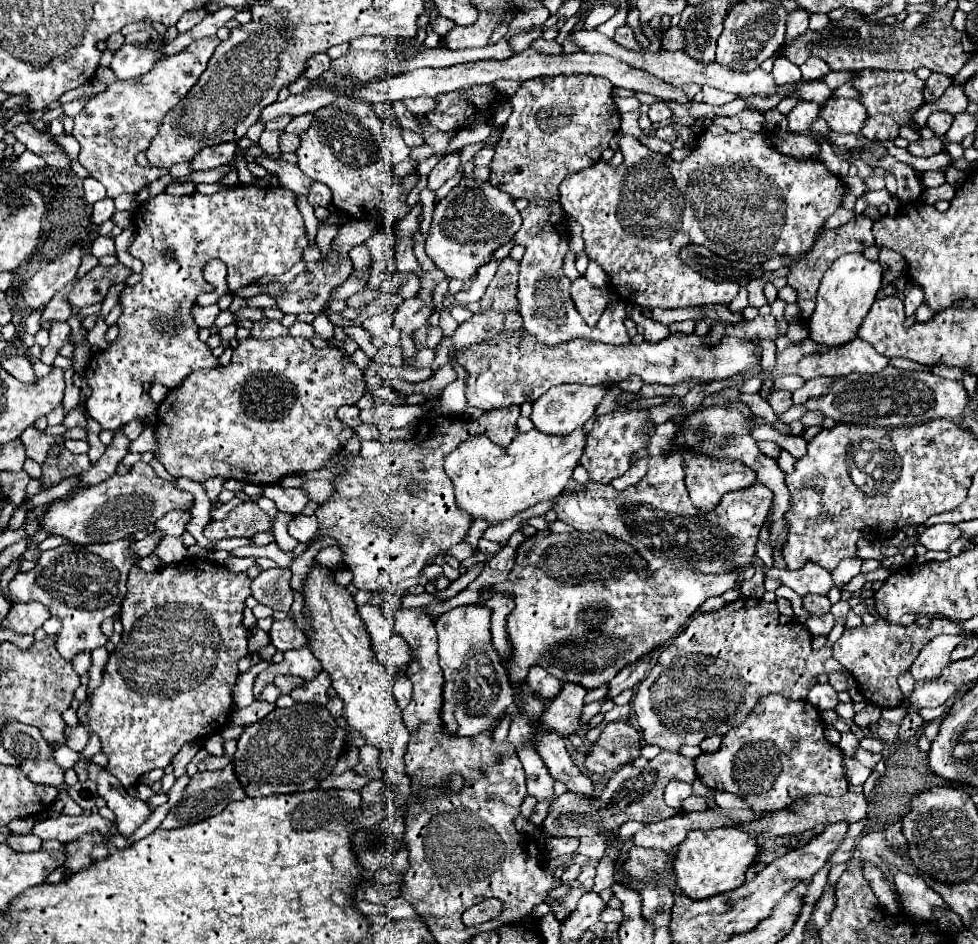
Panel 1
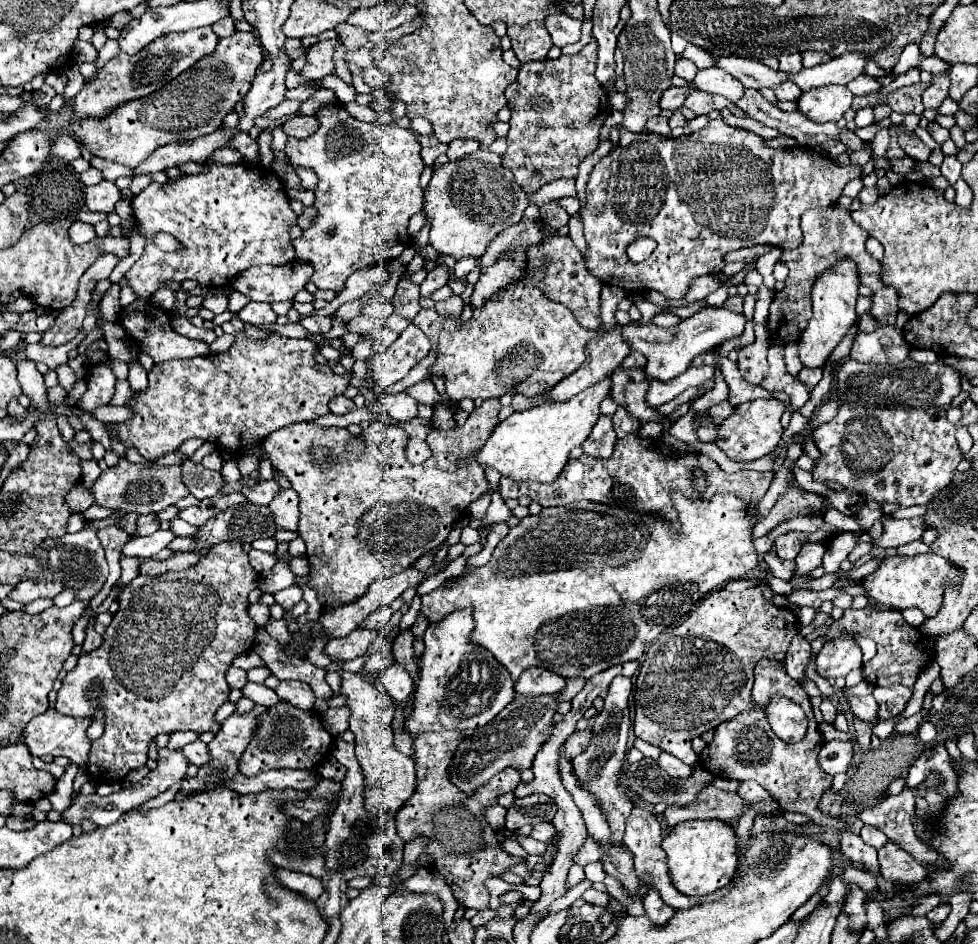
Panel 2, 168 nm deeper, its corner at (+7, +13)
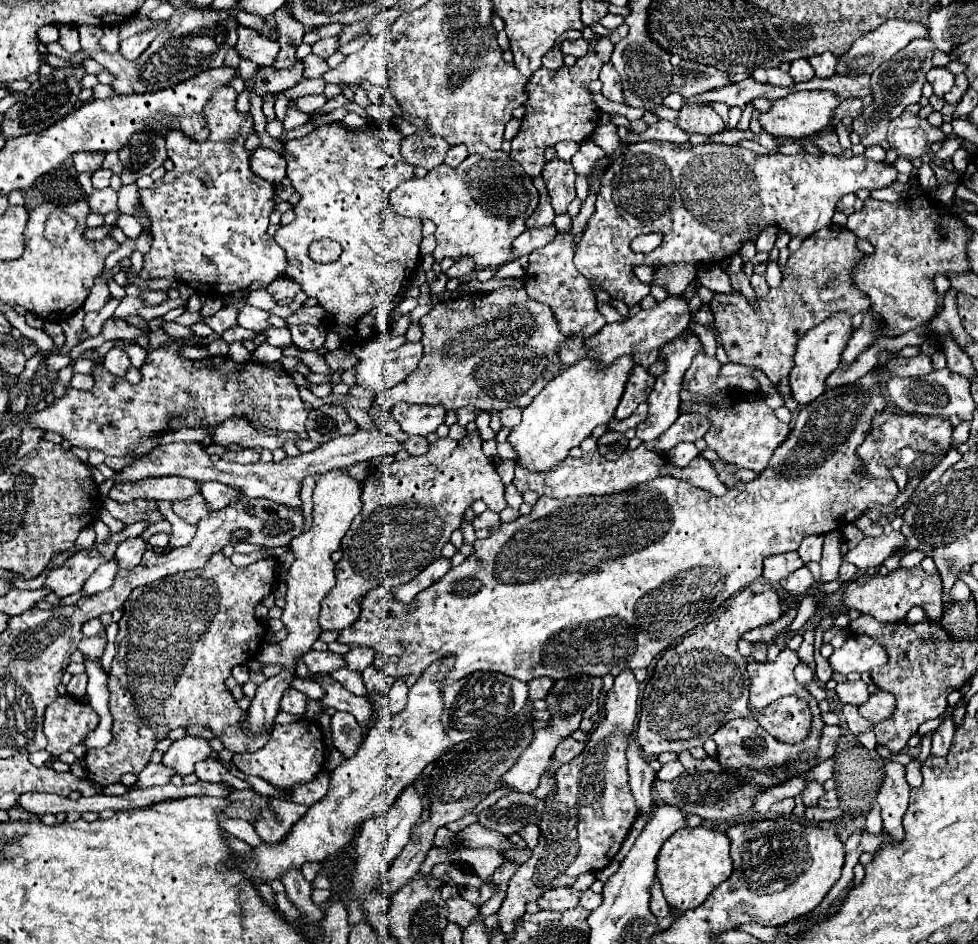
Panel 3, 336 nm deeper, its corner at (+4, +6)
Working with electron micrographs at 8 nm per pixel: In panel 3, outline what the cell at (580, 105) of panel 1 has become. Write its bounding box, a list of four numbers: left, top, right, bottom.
[510,47,602,179]

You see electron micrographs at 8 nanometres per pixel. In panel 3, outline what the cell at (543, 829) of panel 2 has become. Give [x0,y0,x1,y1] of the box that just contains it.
[518,825,540,849]

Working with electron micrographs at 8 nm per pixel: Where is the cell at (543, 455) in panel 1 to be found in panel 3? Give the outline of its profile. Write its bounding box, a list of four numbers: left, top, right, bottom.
[508,355,634,471]

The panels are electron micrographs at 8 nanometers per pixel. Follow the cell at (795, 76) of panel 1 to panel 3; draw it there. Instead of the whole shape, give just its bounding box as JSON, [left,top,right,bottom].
[790,59,814,83]

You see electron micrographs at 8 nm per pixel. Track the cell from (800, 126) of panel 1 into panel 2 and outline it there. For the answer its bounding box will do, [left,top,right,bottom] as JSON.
[773,82,801,100]

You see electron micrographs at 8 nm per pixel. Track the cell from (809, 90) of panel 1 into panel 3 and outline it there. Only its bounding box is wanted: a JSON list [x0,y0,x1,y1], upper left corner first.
[836,19,928,75]

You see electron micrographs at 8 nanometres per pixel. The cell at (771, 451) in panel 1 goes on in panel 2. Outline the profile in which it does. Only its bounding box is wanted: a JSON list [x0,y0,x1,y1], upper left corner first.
[715,398,785,462]

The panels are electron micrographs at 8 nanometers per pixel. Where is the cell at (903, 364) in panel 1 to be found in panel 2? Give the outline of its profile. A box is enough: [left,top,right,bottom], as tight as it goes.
[909,348,939,364]

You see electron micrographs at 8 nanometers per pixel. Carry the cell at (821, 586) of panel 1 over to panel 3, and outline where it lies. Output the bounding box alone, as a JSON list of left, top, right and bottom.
[798,535,824,563]

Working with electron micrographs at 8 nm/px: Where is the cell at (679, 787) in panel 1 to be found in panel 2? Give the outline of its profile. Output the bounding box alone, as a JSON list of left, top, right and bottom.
[657,752,693,780]

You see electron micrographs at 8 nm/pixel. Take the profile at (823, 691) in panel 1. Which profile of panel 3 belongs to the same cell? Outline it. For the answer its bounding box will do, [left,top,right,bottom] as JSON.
[828,633,888,675]

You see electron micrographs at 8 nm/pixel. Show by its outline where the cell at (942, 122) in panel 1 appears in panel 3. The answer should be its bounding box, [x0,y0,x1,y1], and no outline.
[928,67,954,97]

